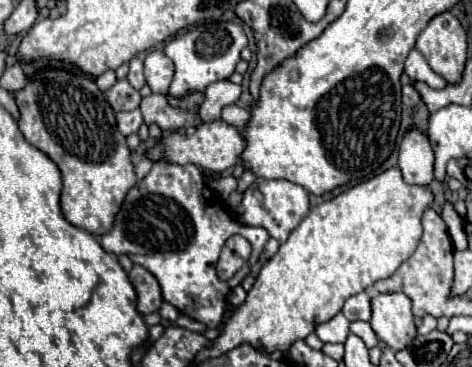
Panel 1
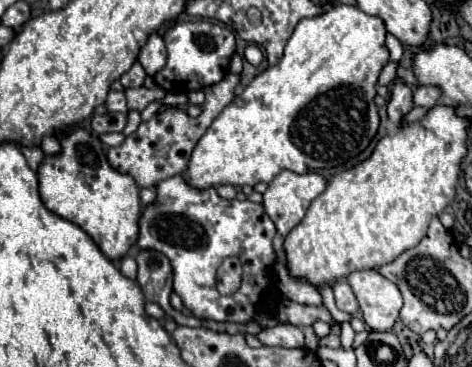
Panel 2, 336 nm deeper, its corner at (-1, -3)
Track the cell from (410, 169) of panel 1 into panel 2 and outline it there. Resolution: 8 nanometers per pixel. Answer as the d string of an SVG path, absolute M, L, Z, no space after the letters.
M402 81L394 83L390 87L390 99L388 99L388 117L390 121L396 121L396 127L402 125L402 115L412 109L412 89L404 85Z

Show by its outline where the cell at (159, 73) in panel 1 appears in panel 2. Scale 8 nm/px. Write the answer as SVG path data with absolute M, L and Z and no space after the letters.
M158 33L148 35L146 45L138 53L138 61L150 77L154 73L158 73L158 69L162 69L162 65L166 65L166 45Z

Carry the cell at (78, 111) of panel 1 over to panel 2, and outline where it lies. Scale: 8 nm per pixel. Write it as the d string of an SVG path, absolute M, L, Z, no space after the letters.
M74 127L62 141L62 153L44 157L38 169L40 197L58 217L84 229L110 261L120 261L138 239L138 219L142 213L140 195L132 177L118 173L106 161L100 139L82 127Z

